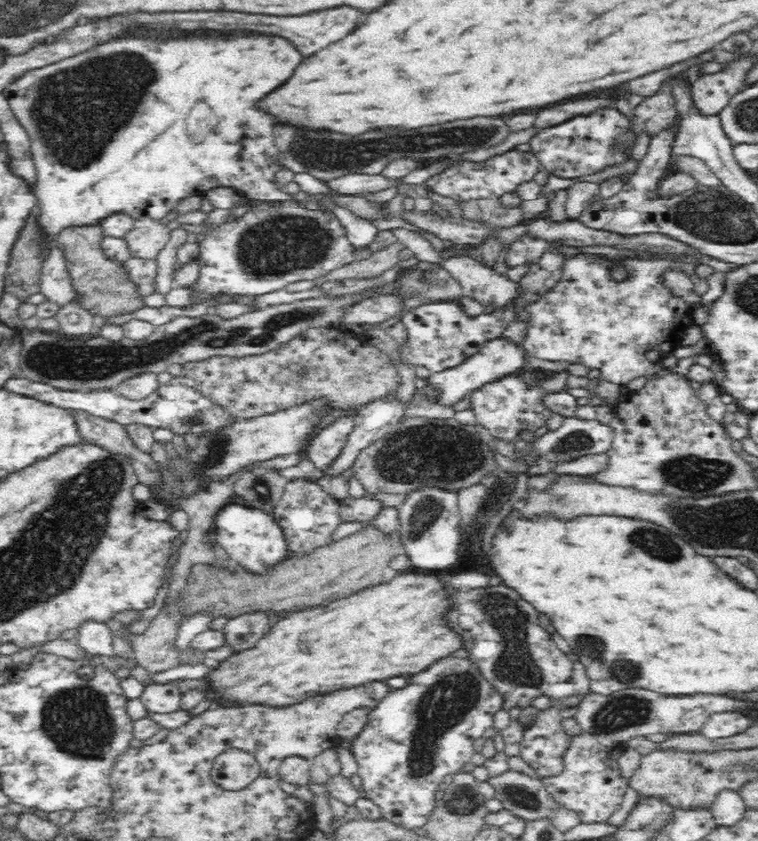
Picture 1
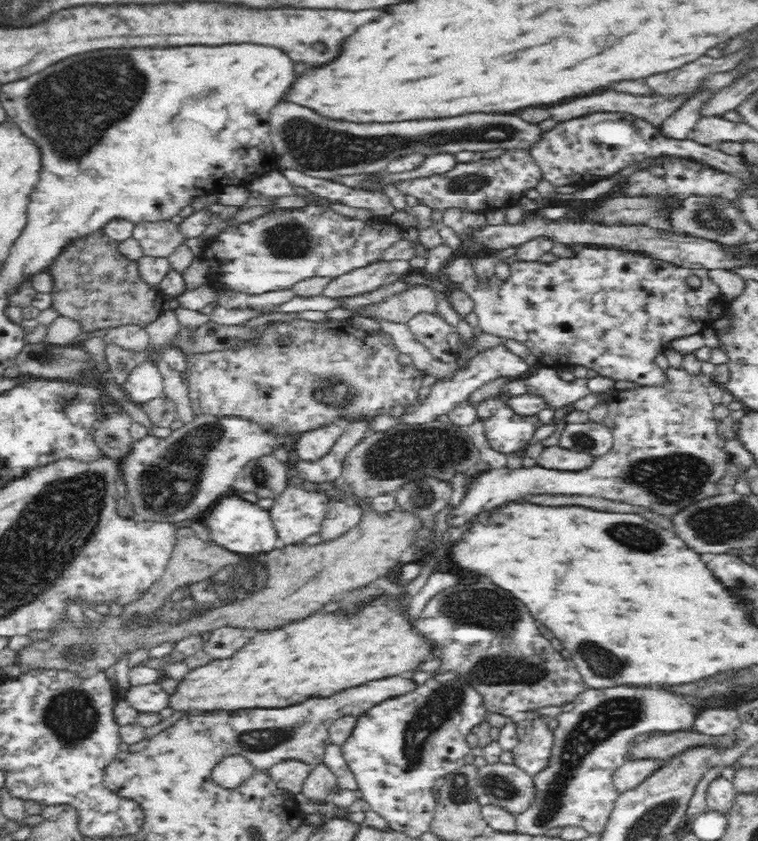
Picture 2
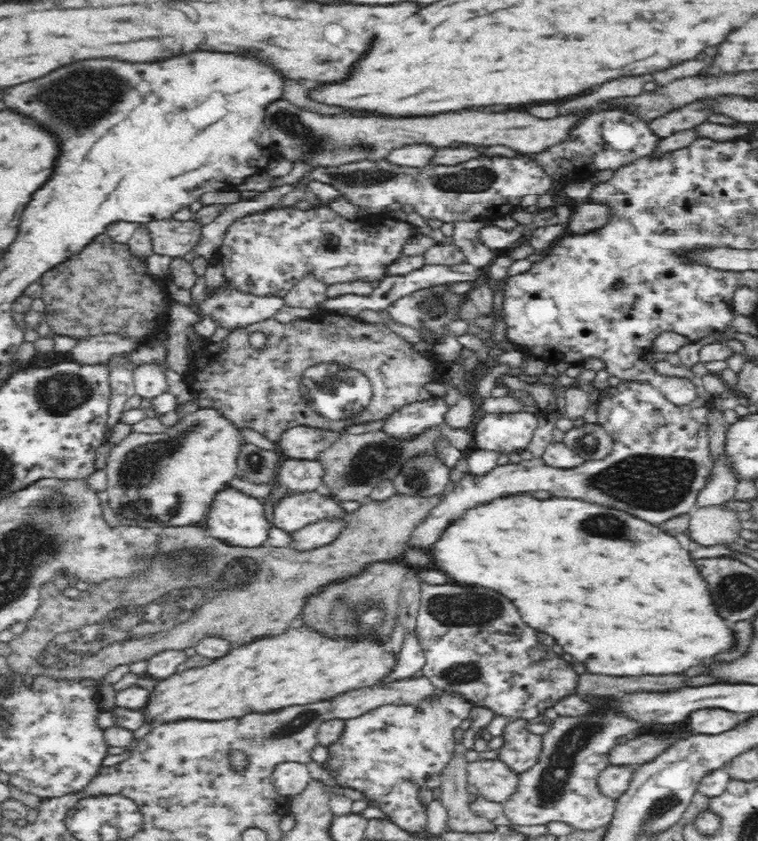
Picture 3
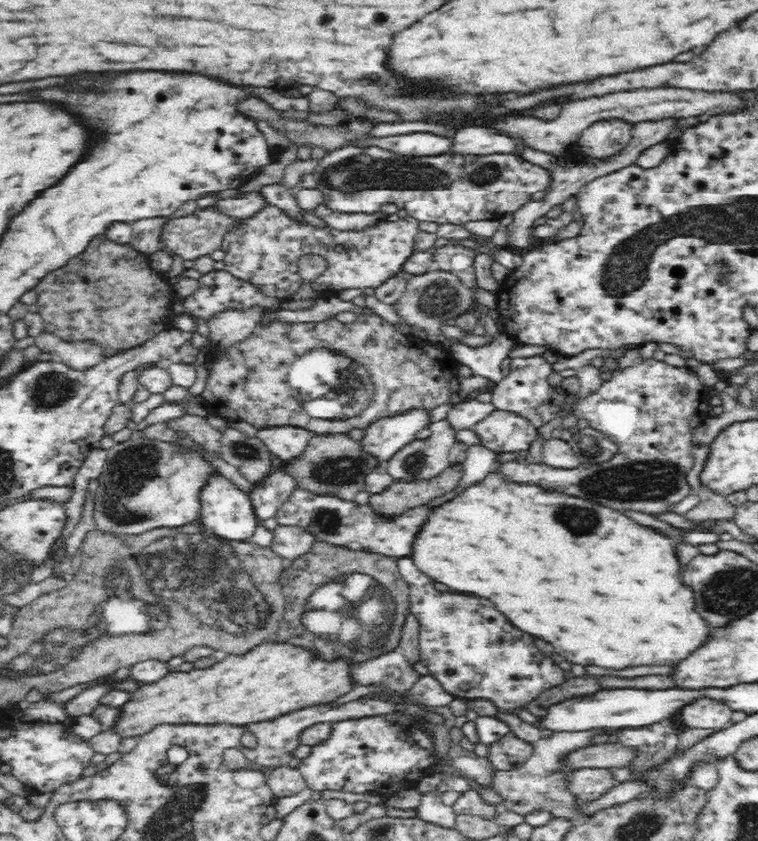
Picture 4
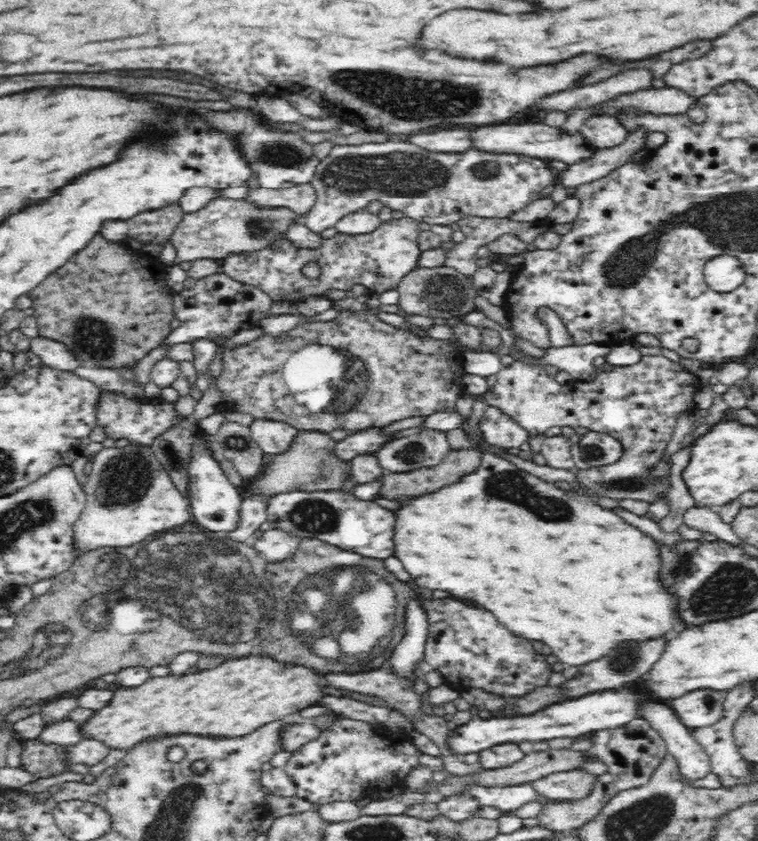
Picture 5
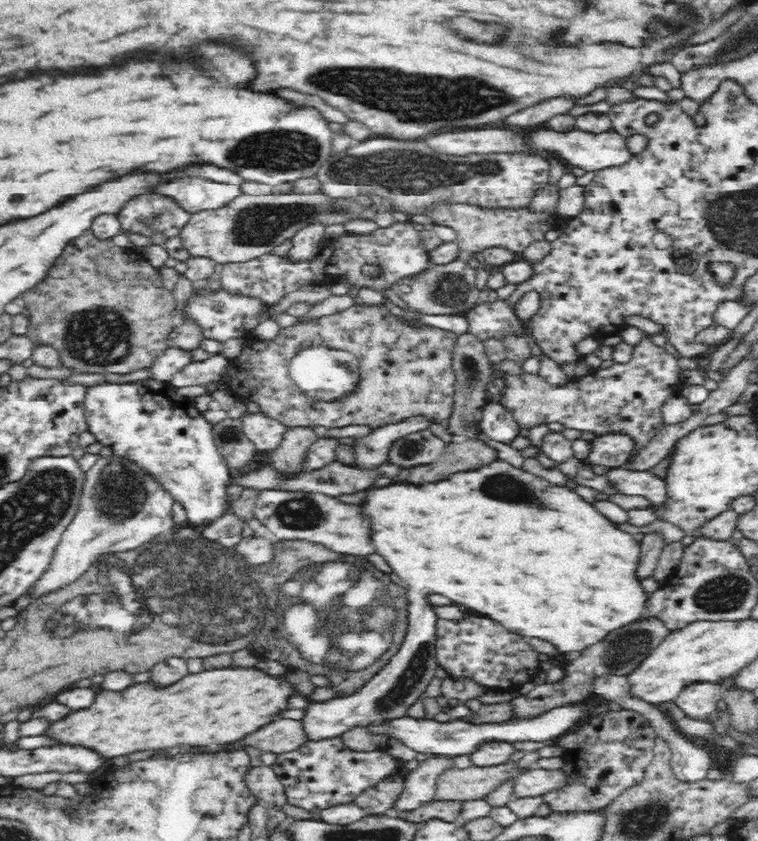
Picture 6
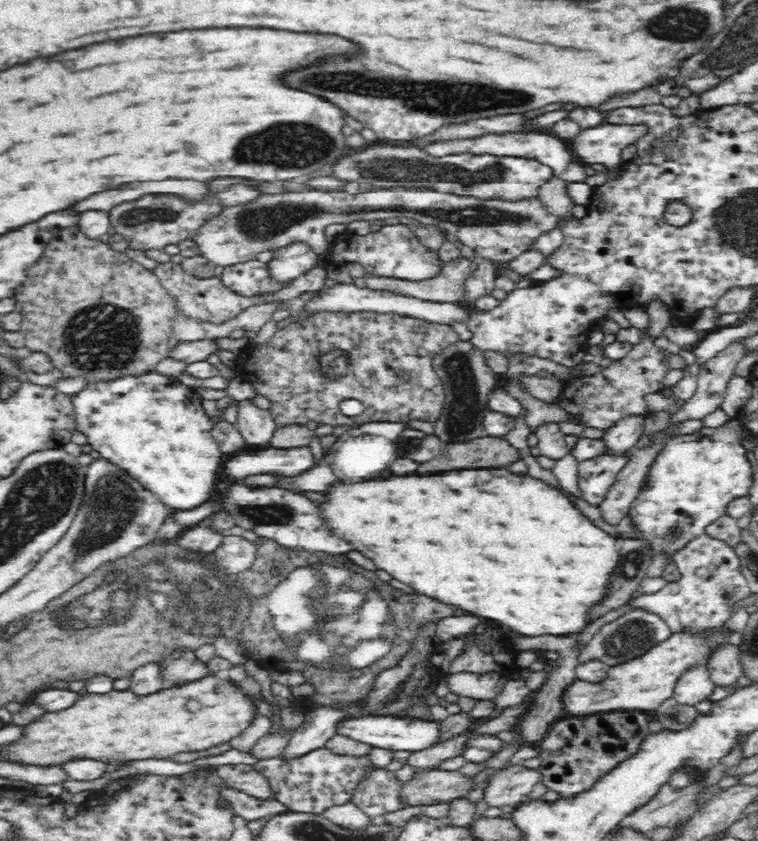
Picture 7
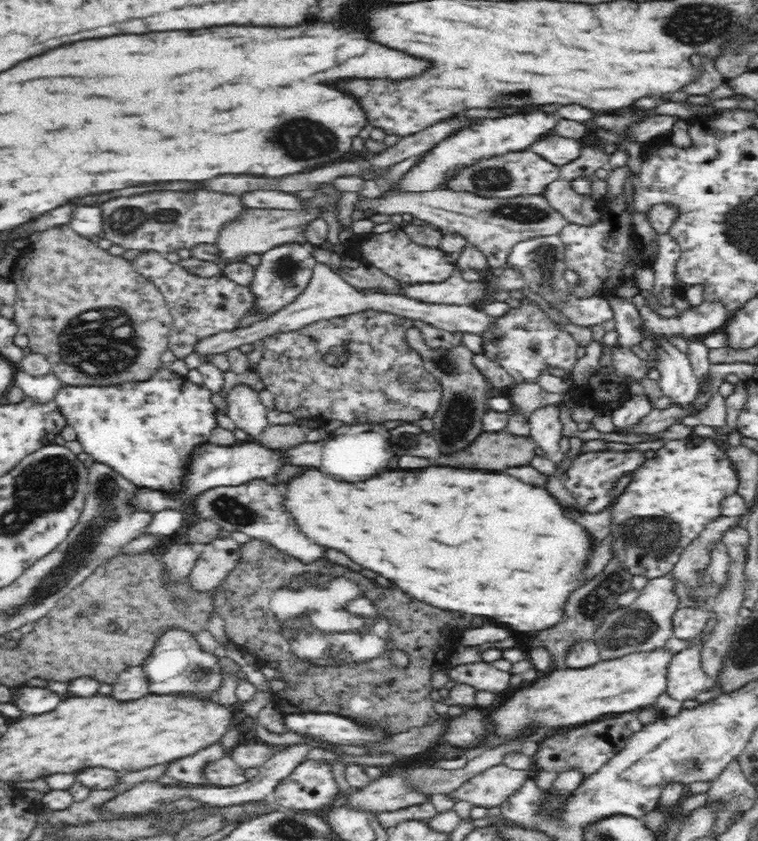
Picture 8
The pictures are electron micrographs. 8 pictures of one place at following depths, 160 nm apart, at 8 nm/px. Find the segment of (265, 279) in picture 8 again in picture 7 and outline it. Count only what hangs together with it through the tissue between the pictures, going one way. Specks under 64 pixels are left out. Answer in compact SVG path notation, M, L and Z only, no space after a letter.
M300 241L291 242L289 245L274 251L274 258L268 262L270 272L277 280L291 284L302 274L319 264L320 255L314 247Z

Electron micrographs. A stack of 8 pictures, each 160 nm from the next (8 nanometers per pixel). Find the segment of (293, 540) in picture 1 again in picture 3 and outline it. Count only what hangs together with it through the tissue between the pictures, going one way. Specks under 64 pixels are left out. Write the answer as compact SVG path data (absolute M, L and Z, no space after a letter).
M324 490L282 496L273 505L273 512L274 526L288 534L300 531L301 528L325 518L345 518L347 515L338 502L330 498Z

